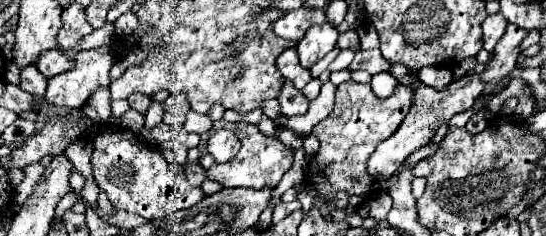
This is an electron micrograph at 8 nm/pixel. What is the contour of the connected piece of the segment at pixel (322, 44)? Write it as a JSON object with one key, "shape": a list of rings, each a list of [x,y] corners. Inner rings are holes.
{"shape":[[[319,24],[311,26],[303,40],[297,46],[299,60],[305,68],[311,68],[317,60],[321,60],[327,52],[331,52],[337,44],[337,28],[333,24]]]}

